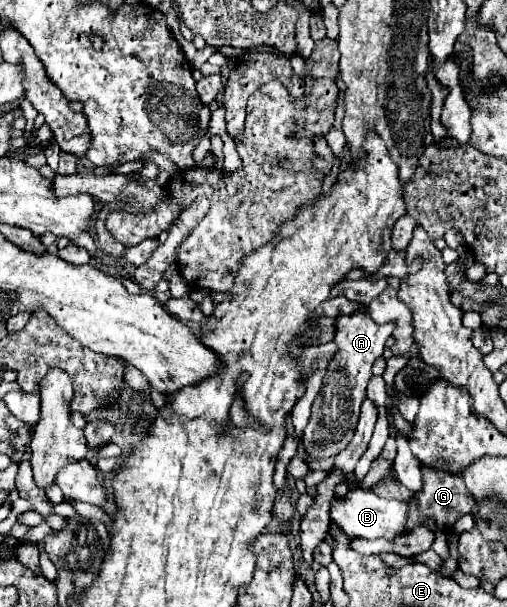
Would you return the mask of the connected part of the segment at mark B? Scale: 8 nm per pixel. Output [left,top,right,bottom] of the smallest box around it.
[330,489,406,539]

